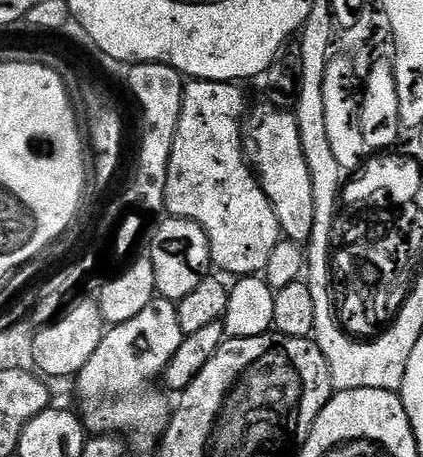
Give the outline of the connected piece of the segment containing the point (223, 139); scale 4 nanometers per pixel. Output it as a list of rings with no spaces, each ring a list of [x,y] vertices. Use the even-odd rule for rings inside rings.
[[[198,79],[185,86],[182,113],[170,153],[164,202],[169,216],[191,219],[204,230],[213,264],[217,268],[220,266],[225,276],[231,277],[259,276],[266,261],[270,261],[270,253],[274,253],[274,245],[278,245],[282,238],[278,217],[274,217],[274,209],[260,187],[242,146],[242,120],[246,106],[244,91],[240,87],[243,86],[235,82],[211,83],[209,79]]]

